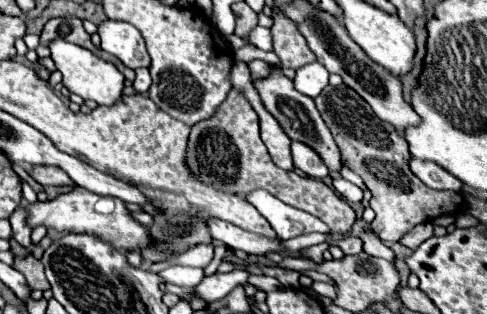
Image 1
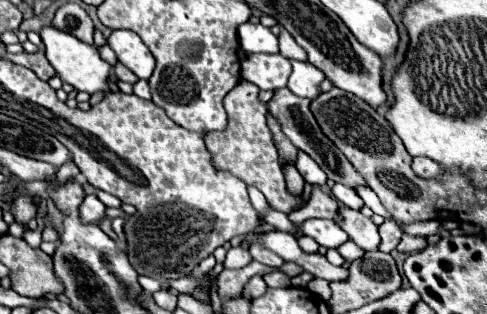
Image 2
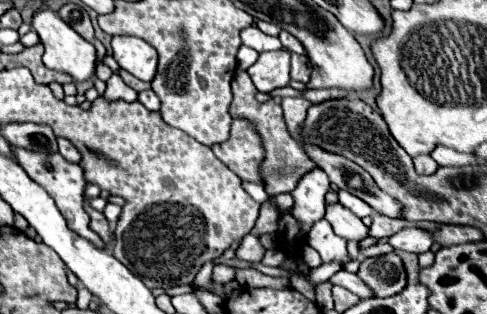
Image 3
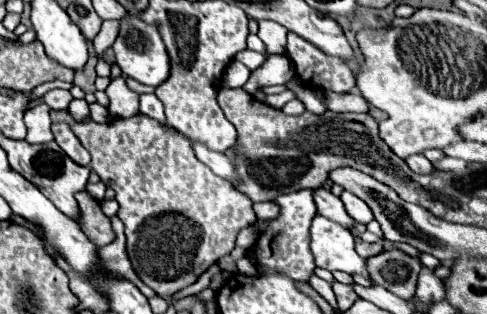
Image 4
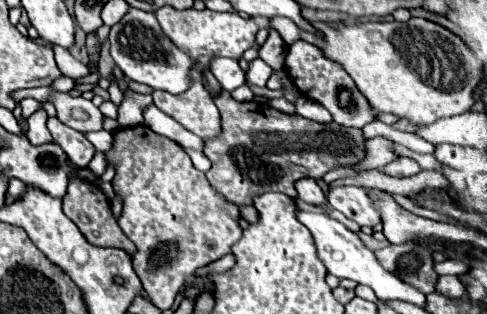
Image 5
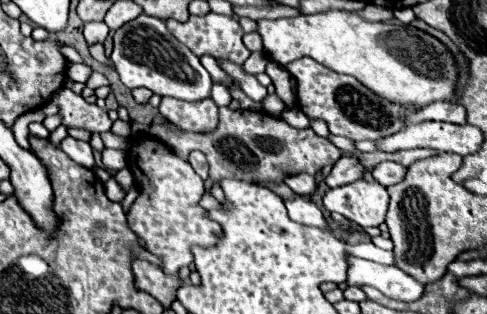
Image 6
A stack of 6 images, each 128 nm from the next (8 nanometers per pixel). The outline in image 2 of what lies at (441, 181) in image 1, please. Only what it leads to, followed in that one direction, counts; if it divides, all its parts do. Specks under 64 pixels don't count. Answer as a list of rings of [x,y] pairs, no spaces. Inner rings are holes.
[[[414,158],[412,162],[412,170],[420,176],[420,178],[432,178],[436,174],[442,172],[442,166],[430,158]]]

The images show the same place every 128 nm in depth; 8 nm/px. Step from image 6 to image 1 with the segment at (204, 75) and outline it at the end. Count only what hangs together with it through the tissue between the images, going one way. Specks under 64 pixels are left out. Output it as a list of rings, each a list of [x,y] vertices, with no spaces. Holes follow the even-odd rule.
[[[106,20],[98,26],[98,34],[102,38],[102,50],[114,54],[124,66],[132,70],[150,66],[144,38],[140,30],[136,30],[132,24]]]

